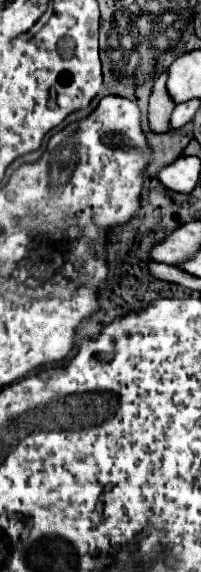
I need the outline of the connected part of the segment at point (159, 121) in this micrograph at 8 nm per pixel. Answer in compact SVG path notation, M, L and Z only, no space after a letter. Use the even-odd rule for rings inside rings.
M164 71L154 87L152 87L152 95L150 95L150 109L148 109L148 119L150 119L150 129L156 133L168 131L168 119L176 107L176 103L172 103L172 97L166 91L166 79L168 71Z

